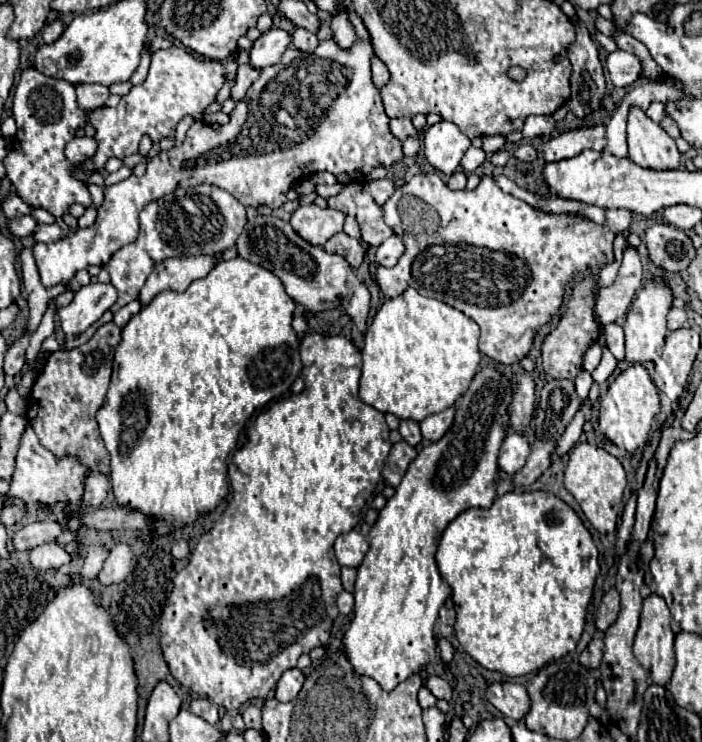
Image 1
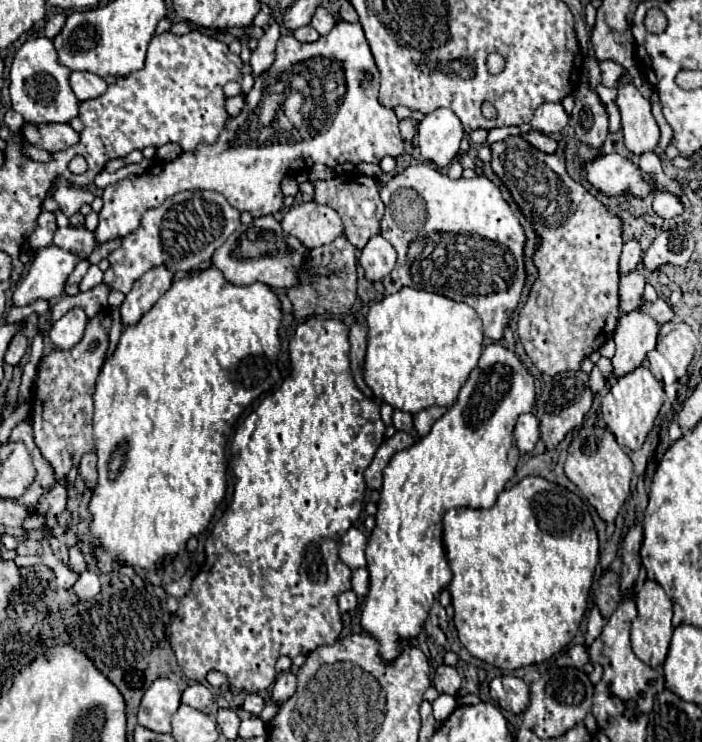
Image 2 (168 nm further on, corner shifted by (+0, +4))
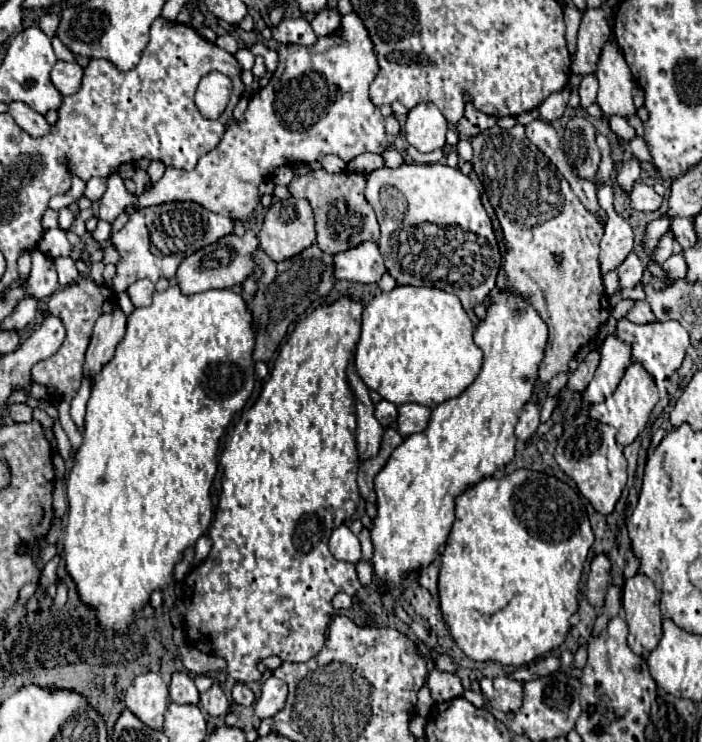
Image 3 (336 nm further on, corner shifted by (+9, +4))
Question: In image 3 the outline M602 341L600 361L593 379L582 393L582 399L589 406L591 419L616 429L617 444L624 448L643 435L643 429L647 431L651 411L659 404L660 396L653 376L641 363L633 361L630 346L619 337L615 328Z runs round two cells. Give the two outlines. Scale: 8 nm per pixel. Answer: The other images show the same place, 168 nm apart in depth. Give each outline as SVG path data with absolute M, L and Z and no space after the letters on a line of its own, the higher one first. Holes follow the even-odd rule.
M615 328L602 340L600 361L589 385L582 393L587 405L602 402L617 389L627 367L633 362L630 346L618 335Z
M633 361L627 367L621 382L612 395L608 396L602 402L588 405L588 414L591 419L596 419L600 423L610 425L616 429L616 441L622 448L630 445L638 436L643 435L641 431L647 431L649 427L649 418L651 411L659 404L659 393L653 376L646 371L641 363Z

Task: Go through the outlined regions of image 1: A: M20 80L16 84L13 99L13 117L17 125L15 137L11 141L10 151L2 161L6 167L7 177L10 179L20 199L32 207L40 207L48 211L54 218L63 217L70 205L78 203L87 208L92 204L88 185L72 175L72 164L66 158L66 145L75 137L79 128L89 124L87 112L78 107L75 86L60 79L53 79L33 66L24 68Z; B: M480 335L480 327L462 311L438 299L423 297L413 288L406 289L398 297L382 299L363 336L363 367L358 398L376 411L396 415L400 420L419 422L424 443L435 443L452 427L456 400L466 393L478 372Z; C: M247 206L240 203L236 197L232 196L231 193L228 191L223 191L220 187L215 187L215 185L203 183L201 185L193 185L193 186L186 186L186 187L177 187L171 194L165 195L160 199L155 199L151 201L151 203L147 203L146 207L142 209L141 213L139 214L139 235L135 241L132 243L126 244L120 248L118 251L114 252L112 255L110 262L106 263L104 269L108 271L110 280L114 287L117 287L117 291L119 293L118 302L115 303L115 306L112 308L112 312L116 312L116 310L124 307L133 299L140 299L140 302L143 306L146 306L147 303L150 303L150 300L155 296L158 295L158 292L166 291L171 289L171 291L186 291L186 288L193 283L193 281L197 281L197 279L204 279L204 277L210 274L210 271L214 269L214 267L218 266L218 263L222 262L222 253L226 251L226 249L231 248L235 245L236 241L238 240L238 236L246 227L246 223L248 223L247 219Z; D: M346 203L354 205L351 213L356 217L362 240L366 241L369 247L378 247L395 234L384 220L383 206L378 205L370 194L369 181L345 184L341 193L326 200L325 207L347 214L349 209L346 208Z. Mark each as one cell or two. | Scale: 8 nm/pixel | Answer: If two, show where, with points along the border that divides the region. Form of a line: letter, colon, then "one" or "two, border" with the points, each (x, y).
A: one
B: two, border (454, 406), (448, 406), (438, 412), (429, 414), (419, 422)
C: two, border (221, 254), (200, 253), (164, 258), (149, 273), (137, 297)
D: one

